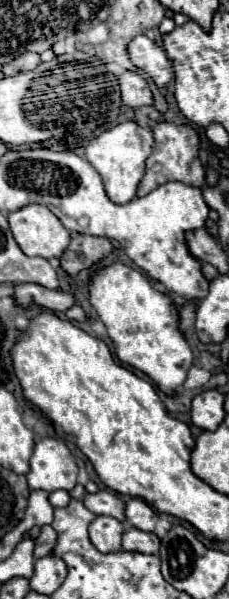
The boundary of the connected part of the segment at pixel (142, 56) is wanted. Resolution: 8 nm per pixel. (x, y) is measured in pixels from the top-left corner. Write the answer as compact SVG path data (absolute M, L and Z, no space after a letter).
M138 35L128 43L128 57L132 65L142 69L158 87L166 87L174 75L172 65L162 47L146 35Z

